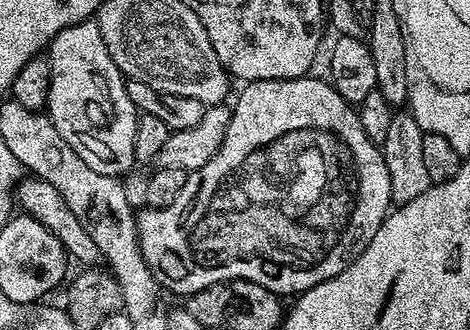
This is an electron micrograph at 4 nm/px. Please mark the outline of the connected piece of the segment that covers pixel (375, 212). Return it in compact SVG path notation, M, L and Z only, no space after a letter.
M326 78L311 79L256 79L248 82L247 87L233 103L233 118L227 126L227 132L217 153L199 171L190 172L177 197L168 207L143 209L138 212L139 244L143 250L145 261L159 282L160 288L176 291L180 297L188 297L198 291L214 288L236 279L248 279L257 285L265 285L265 289L275 292L280 297L298 296L308 291L321 281L329 281L329 277L337 277L357 258L373 241L373 233L381 229L383 219L392 210L393 200L389 185L389 169L383 160L380 144L369 141L369 133L361 127L359 112L352 104L337 93Z

